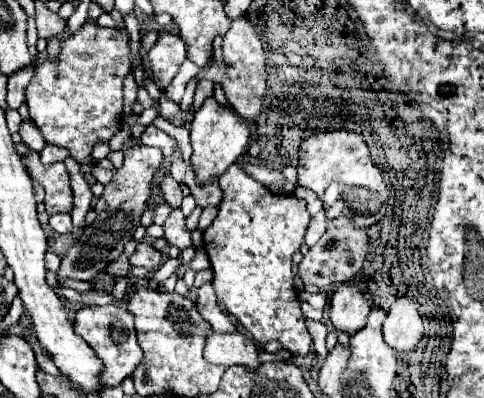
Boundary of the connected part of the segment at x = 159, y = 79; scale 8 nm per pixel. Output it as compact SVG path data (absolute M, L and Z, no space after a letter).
M160 32L160 40L156 42L156 46L148 52L148 62L150 62L150 70L152 76L156 80L156 84L164 90L172 78L178 74L182 62L186 60L186 48L184 48L184 40L180 36L174 34L166 34Z

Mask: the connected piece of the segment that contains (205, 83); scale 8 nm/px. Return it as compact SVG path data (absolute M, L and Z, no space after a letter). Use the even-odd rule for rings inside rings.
M201 80L197 85L194 92L194 101L192 108L193 110L198 110L202 106L202 102L208 98L208 96L213 96L214 83L209 80Z

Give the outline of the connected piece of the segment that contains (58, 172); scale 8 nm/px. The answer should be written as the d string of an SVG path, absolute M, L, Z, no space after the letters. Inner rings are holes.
M30 152L24 158L24 164L34 180L46 188L46 212L48 214L70 214L72 210L72 188L70 174L62 162L44 166L38 158L38 152Z

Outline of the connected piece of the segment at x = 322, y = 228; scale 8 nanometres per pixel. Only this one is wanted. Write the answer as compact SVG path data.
M324 214L322 216L314 216L310 226L308 226L308 232L306 232L306 246L312 248L320 240L320 236L324 232L326 232L326 216Z

